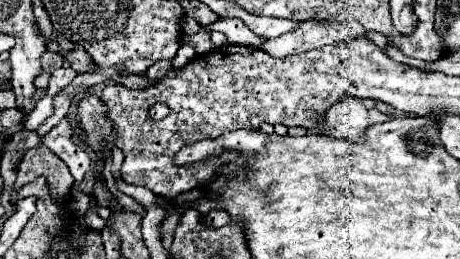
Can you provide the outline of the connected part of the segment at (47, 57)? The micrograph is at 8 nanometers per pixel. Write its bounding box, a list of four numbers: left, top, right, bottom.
[40,52,62,74]

